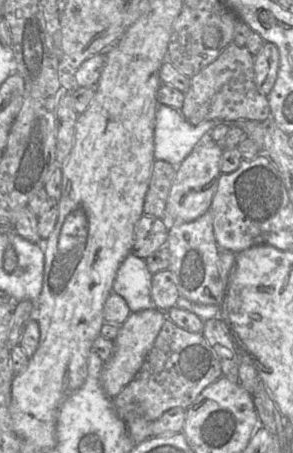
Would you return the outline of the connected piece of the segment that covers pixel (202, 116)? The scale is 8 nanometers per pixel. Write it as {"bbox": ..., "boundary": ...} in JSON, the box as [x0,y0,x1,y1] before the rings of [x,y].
{"bbox":[180,44,270,125],"boundary":[[[229,44],[214,62],[190,78],[190,87],[184,93],[180,113],[192,125],[212,120],[256,120],[268,123],[270,107],[267,97],[255,85],[254,56],[246,47]]]}

